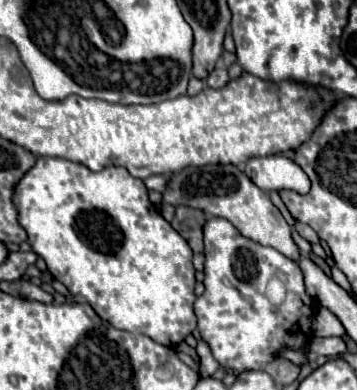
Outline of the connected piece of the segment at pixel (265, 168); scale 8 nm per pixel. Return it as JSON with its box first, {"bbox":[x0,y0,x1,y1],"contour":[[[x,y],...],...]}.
{"bbox":[245,156,311,194],"contour":[[[257,156],[251,158],[245,166],[245,174],[261,188],[261,190],[295,190],[299,194],[307,194],[311,182],[307,174],[285,156]]]}

